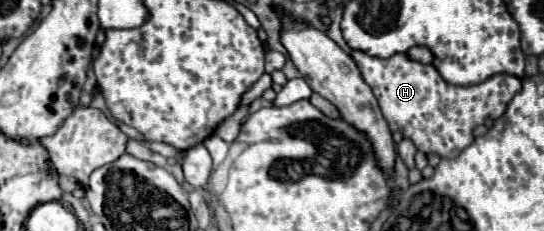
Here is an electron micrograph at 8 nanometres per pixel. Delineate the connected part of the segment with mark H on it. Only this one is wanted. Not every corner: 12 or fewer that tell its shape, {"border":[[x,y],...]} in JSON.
{"border":[[353,50],[391,128],[457,158],[523,84],[495,74],[449,98],[435,66]]}

